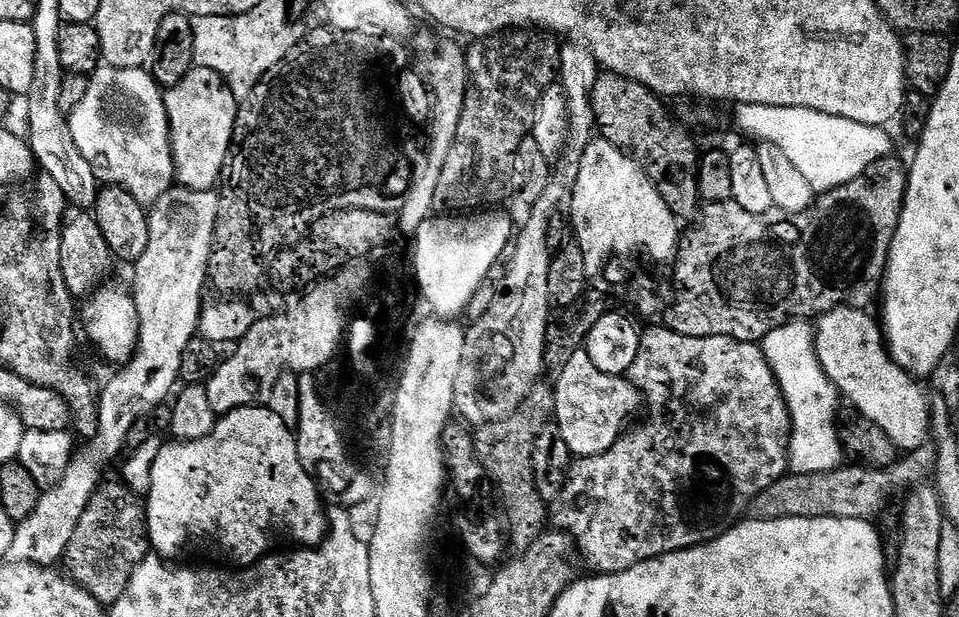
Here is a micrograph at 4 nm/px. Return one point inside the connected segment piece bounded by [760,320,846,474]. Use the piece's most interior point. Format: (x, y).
(812, 397)

